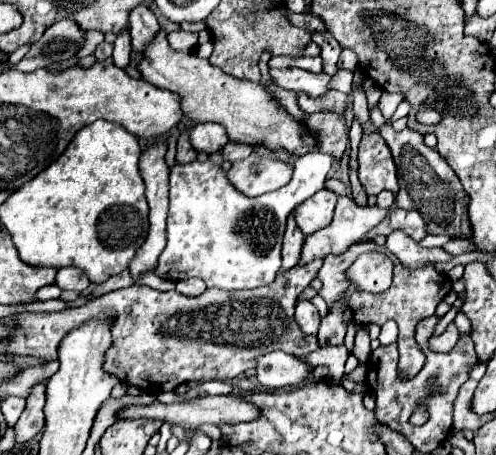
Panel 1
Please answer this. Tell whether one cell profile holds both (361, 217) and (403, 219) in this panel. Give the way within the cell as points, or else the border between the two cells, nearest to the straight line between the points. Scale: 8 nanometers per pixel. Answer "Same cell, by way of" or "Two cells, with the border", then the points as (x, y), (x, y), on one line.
Two cells, with the border (358, 243), (359, 240), (362, 240), (373, 228), (375, 228), (377, 224), (380, 224), (387, 217), (389, 209)

